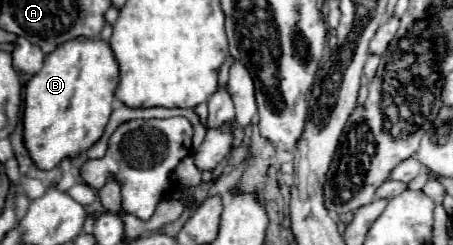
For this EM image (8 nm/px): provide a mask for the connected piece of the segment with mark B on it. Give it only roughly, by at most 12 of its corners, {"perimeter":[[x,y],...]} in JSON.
{"perimeter":[[72,39],[28,81],[40,169],[86,153],[118,87],[108,43]]}

